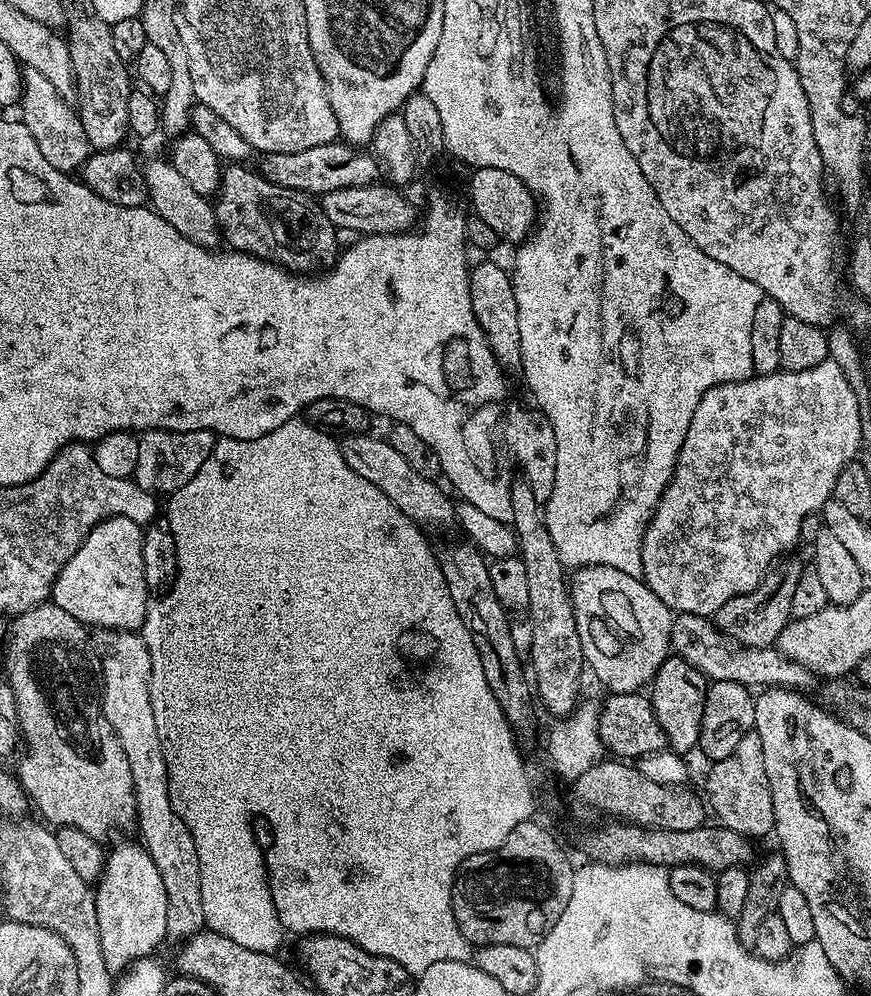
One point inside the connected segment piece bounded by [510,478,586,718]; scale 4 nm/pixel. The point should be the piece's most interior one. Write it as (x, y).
(557, 659)

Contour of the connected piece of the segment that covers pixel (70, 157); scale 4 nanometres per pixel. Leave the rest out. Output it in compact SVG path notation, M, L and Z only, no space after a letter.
M25 67L22 72L20 82L20 98L18 101L19 119L34 134L34 142L38 142L38 150L42 150L42 158L54 166L54 170L67 172L69 174L83 169L84 161L90 155L86 130L82 130L77 111L72 108L69 101L58 90L54 90L54 85L45 78L43 74L38 74L38 70Z

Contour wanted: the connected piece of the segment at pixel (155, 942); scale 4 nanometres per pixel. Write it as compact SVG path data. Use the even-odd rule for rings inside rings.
M124 844L117 852L107 853L104 874L94 888L98 934L110 970L123 970L135 960L151 957L155 953L152 951L168 936L166 886L162 886L162 874L158 874L152 855L136 844Z

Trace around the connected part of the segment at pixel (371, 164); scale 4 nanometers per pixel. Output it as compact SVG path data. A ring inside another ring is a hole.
M333 142L326 146L310 146L310 150L298 150L290 154L267 153L263 157L262 175L283 188L306 192L319 198L330 190L342 190L350 186L366 186L377 183L381 175L380 165L371 151L347 142Z

